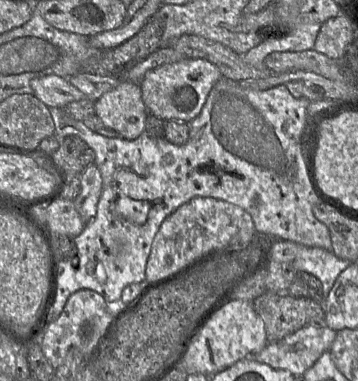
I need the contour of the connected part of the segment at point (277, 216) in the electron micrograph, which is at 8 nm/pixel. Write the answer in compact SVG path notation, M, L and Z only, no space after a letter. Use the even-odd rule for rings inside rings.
M222 76L210 90L200 114L188 123L189 137L183 145L152 137L146 132L134 140L106 137L72 117L65 108L48 107L55 131L53 136L40 143L41 156L54 161L52 155L63 139L76 135L93 149L95 164L102 177L97 213L73 239L77 255L58 261L57 292L48 323L57 319L69 297L78 290L93 290L107 303L112 303L121 300L127 285L145 281L147 260L161 224L177 208L195 197L215 198L239 206L250 214L258 236L269 238L269 241L292 241L332 251L329 230L313 212L319 194L310 171L310 139L314 132L309 123L307 103L306 100L297 100L284 84L272 84L263 78L235 81Z

